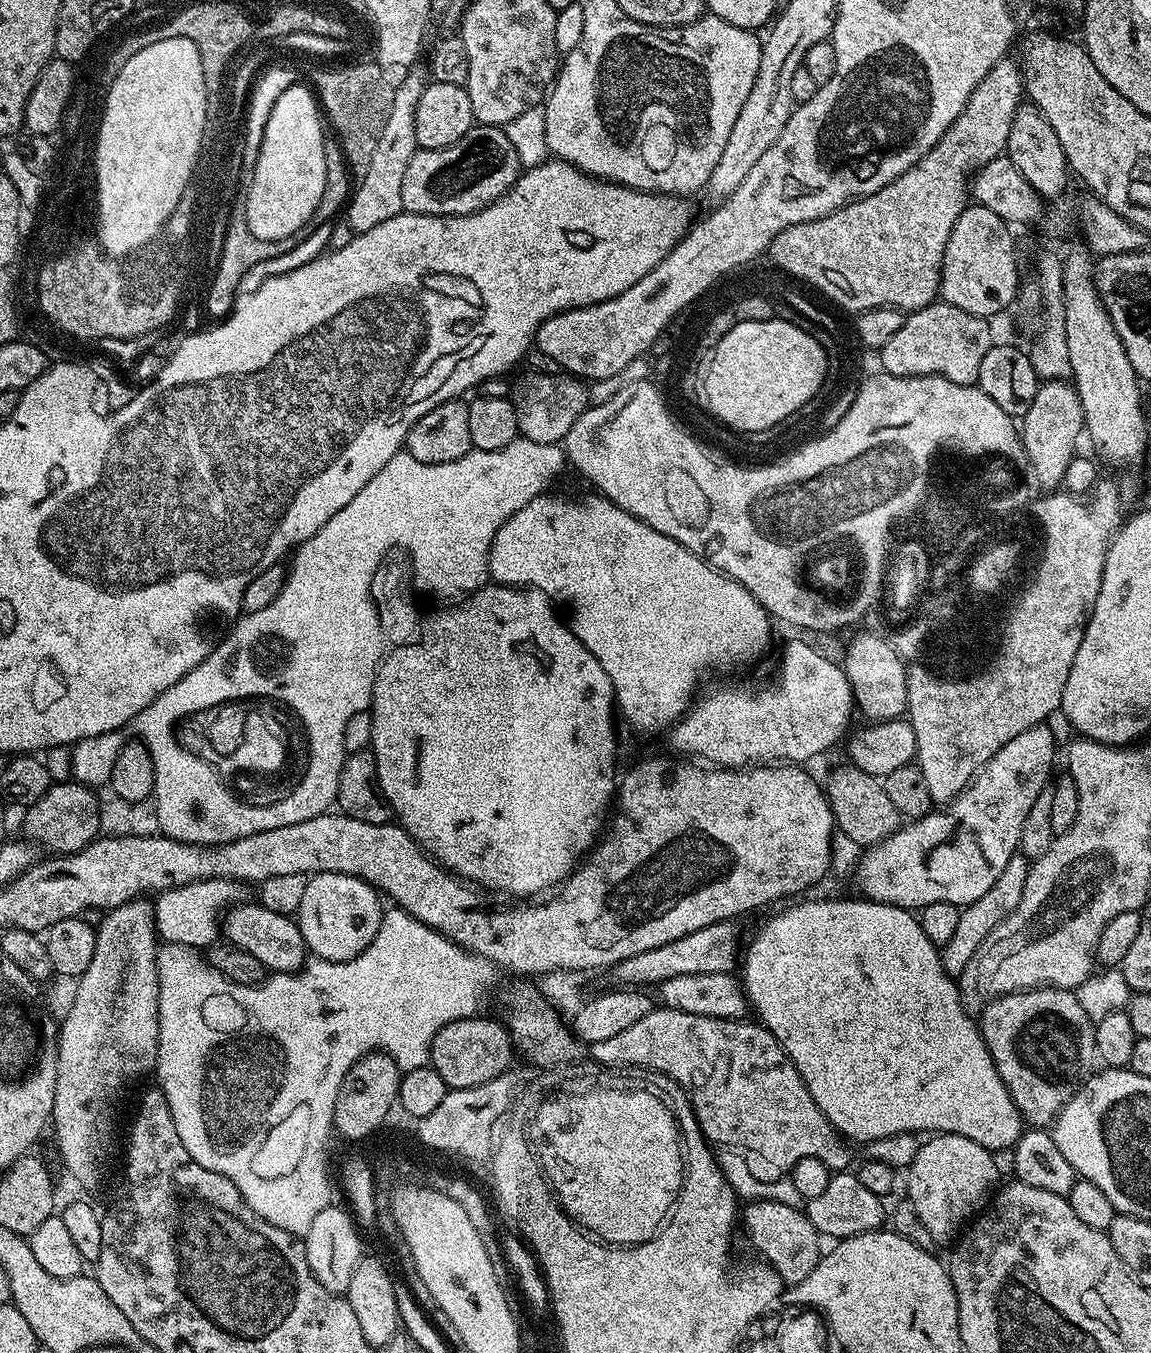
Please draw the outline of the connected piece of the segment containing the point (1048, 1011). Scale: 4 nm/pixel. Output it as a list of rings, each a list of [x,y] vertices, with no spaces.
[[[1041,986],[989,999],[979,1013],[978,1023],[1010,1098],[1020,1109],[1021,1117],[1032,1126],[1047,1125],[1068,1103],[1081,1081],[1093,1071],[1092,1063],[1095,1065],[1098,1060],[1096,1025],[1083,1010],[1075,991],[1067,988]]]

